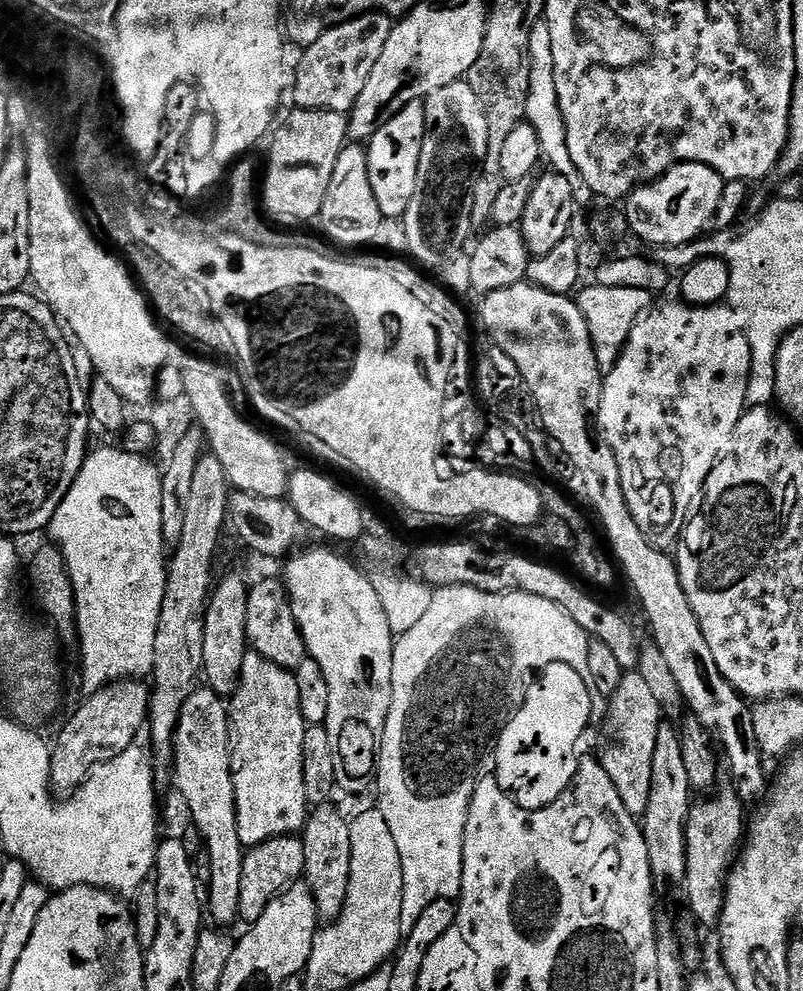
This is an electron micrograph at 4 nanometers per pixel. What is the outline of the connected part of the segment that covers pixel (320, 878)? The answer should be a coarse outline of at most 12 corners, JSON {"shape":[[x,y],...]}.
{"shape":[[311,809],[302,829],[304,875],[316,915],[346,906],[349,817]]}

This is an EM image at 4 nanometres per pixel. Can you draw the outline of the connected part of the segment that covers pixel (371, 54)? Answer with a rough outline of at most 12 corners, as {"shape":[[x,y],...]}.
{"shape":[[391,15],[341,19],[303,49],[295,107],[351,113]]}

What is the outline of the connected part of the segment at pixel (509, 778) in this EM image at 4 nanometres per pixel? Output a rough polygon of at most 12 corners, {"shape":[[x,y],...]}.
{"shape":[[583,671],[523,700],[494,744],[505,789],[577,775],[592,720]]}

